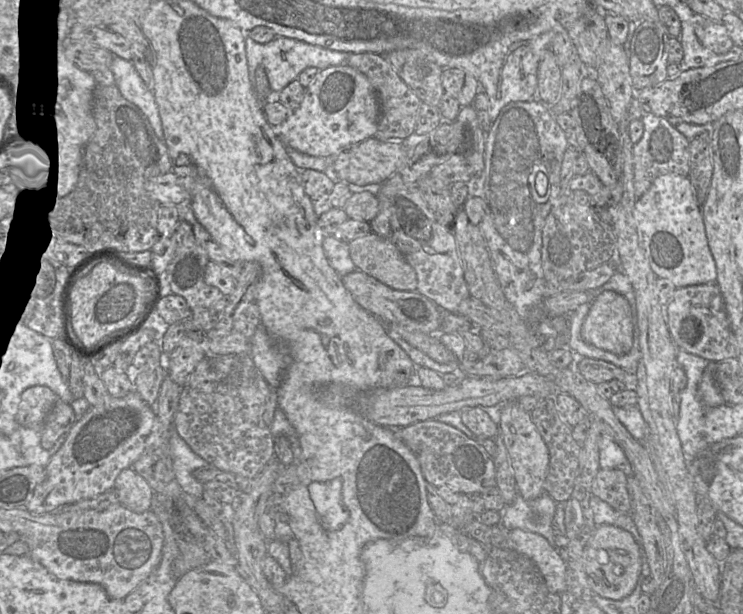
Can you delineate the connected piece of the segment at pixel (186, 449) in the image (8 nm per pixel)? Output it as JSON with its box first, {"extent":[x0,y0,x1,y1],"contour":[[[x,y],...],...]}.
{"extent":[170,431,211,499],"contour":[[[176,431],[170,438],[170,450],[177,483],[185,493],[198,499],[203,498],[203,484],[195,479],[193,472],[211,464],[197,455]]]}

